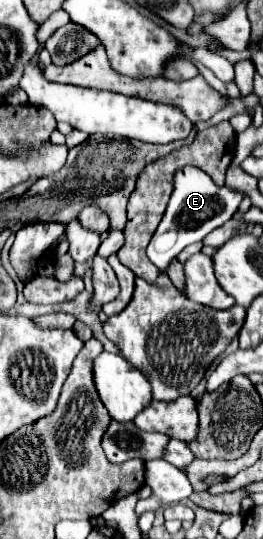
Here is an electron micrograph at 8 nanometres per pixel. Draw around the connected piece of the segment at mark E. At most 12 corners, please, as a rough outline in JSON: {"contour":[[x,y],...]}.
{"contour":[[178,170],[148,244],[164,272],[184,246],[236,214],[244,194]]}

